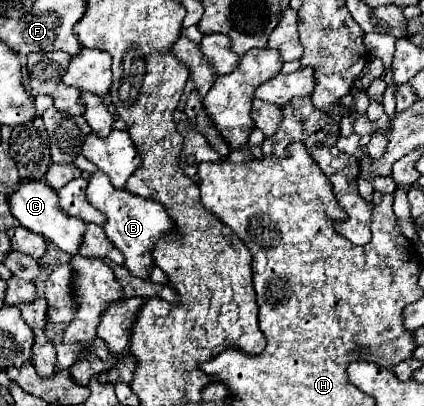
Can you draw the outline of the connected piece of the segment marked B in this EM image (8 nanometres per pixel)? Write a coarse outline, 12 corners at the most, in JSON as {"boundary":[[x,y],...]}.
{"boundary":[[97,170],[87,202],[125,268],[149,278],[173,220],[159,202],[117,190]]}

